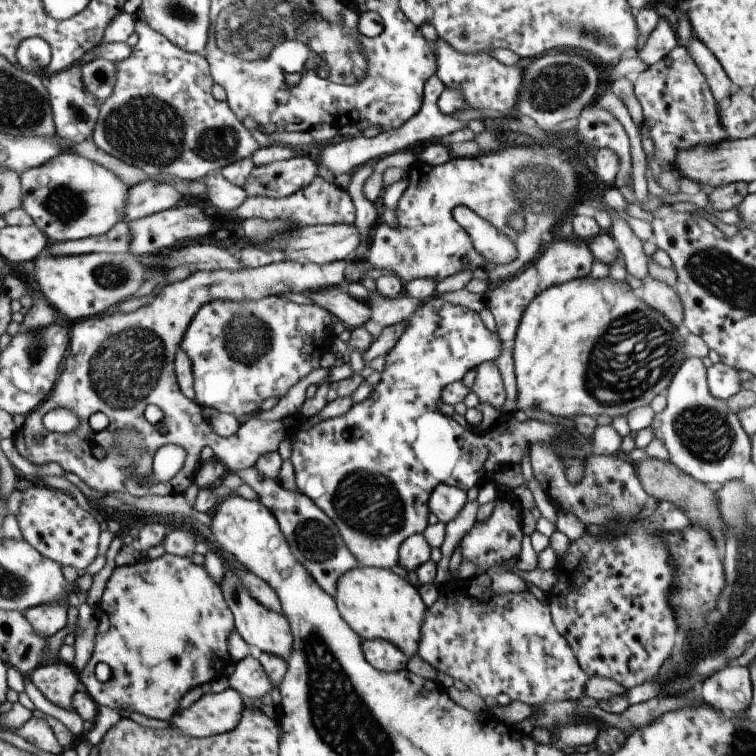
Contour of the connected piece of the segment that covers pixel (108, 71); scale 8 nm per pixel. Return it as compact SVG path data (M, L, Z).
M96 59L81 66L82 84L90 90L98 100L111 96L116 84L116 66L108 60Z

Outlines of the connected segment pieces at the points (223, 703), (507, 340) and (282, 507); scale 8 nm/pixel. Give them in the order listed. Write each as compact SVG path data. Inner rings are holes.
M232 688L203 694L192 706L180 708L170 718L170 728L198 738L230 732L242 718L245 705L240 696Z
M573 238L572 240L558 240L558 242L547 241L538 258L526 265L522 272L490 288L488 307L496 322L498 336L508 350L513 350L522 314L528 304L536 298L536 295L542 294L544 290L548 290L552 286L566 284L570 280L588 278L594 259L589 243L585 240Z
M254 467L239 470L237 474L256 492L258 502L274 514L294 558L310 572L310 576L326 594L336 598L338 578L346 574L348 570L358 568L360 564L354 558L354 554L348 550L334 521L325 512L322 512L311 498L300 491L284 489L277 480L270 480L262 476Z

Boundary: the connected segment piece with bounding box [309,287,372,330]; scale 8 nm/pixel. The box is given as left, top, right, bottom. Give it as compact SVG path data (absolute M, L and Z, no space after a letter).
M324 288L318 292L310 292L310 300L314 305L321 306L342 322L346 329L366 326L372 316L368 302L356 300L340 288Z

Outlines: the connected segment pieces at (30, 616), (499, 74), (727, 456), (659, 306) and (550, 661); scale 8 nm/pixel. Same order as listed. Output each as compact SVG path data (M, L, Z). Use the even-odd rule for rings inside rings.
M64 602L34 606L23 613L26 620L32 623L36 634L42 634L44 638L60 632L68 624L67 608Z
M442 38L436 40L433 53L436 57L437 69L434 73L444 84L444 88L458 90L462 94L466 106L478 110L506 110L516 109L523 85L524 70L516 64L508 66L498 62L490 53L460 54L454 46L448 45Z
M689 357L680 364L670 382L665 395L667 406L663 412L656 413L651 424L653 436L663 440L669 451L669 459L682 472L704 484L724 484L730 480L741 479L746 464L751 460L751 437L744 432L737 414L730 412L726 402L710 394L707 381L707 368L698 357Z
M648 275L642 281L642 300L662 316L666 316L676 328L683 329L684 310L678 298L677 292L673 288L654 280Z
M458 584L443 588L440 596L426 610L422 622L422 636L418 644L418 656L448 674L454 680L463 682L469 690L482 698L498 696L504 692L512 701L532 706L558 700L579 700L586 694L589 676L578 664L573 650L554 626L550 607L543 596L536 591L496 594L490 588L473 588L476 594L458 594Z

